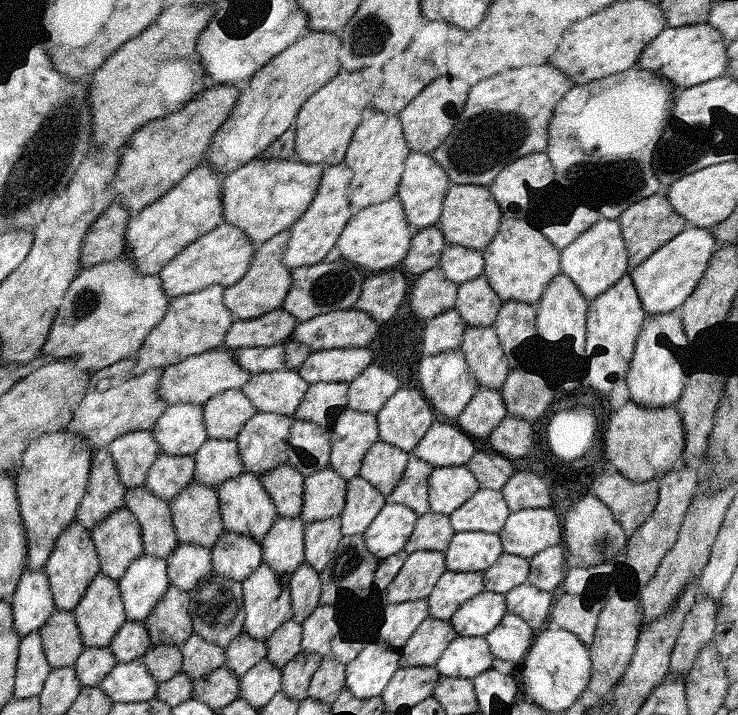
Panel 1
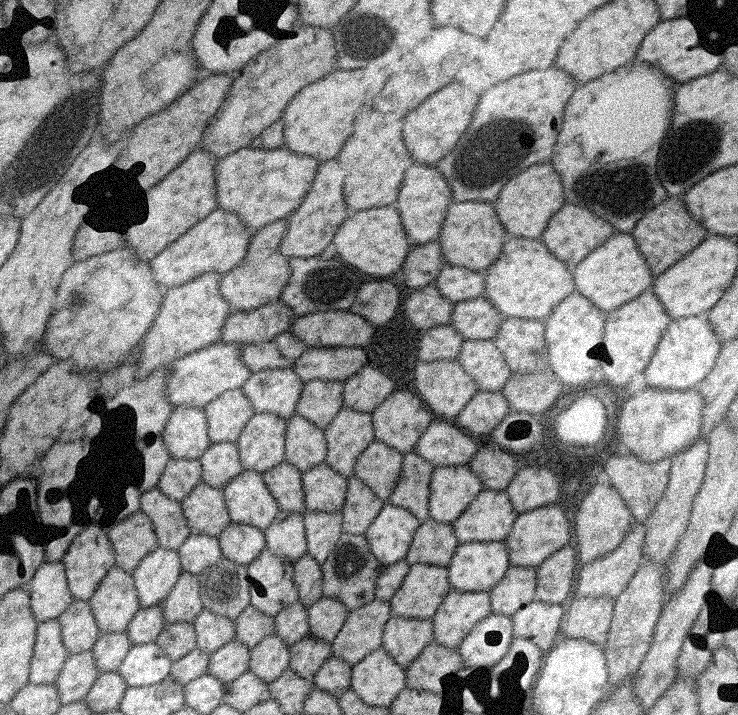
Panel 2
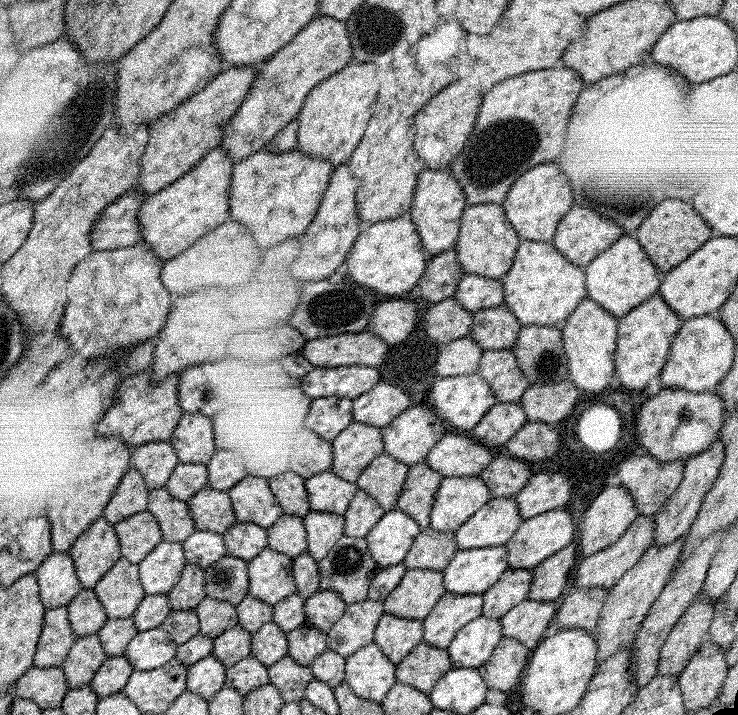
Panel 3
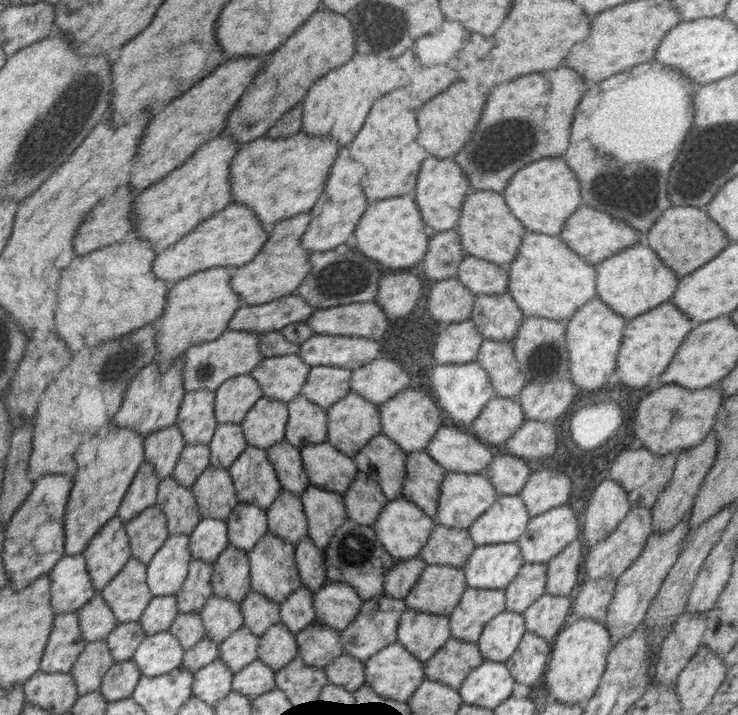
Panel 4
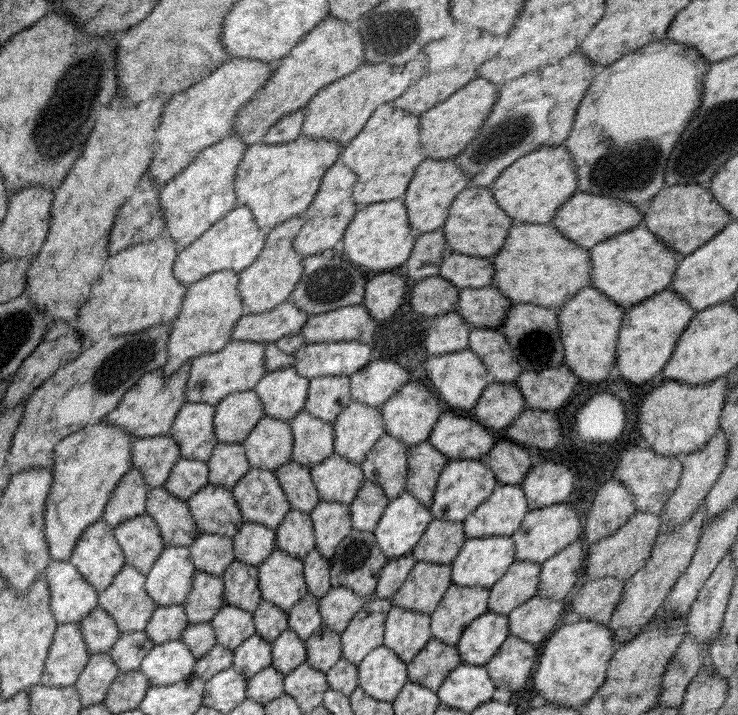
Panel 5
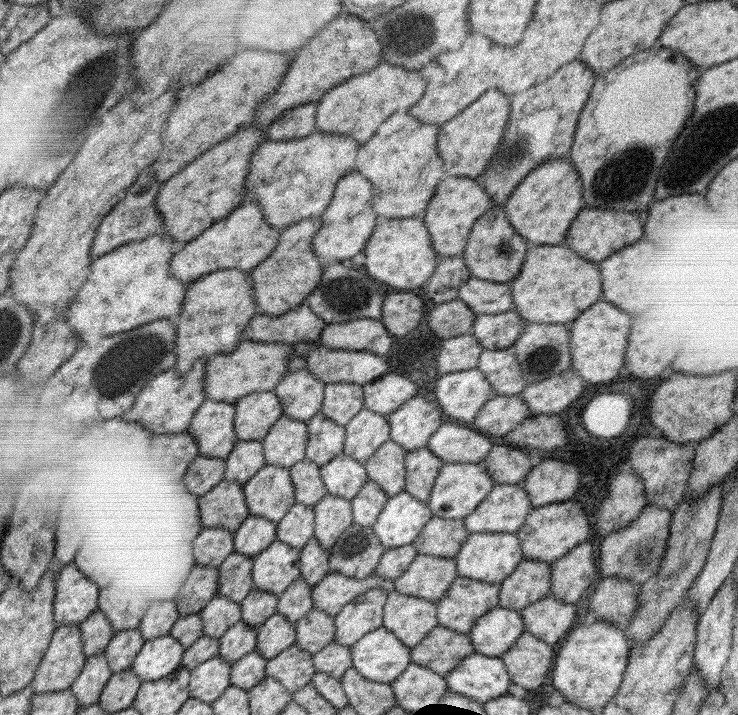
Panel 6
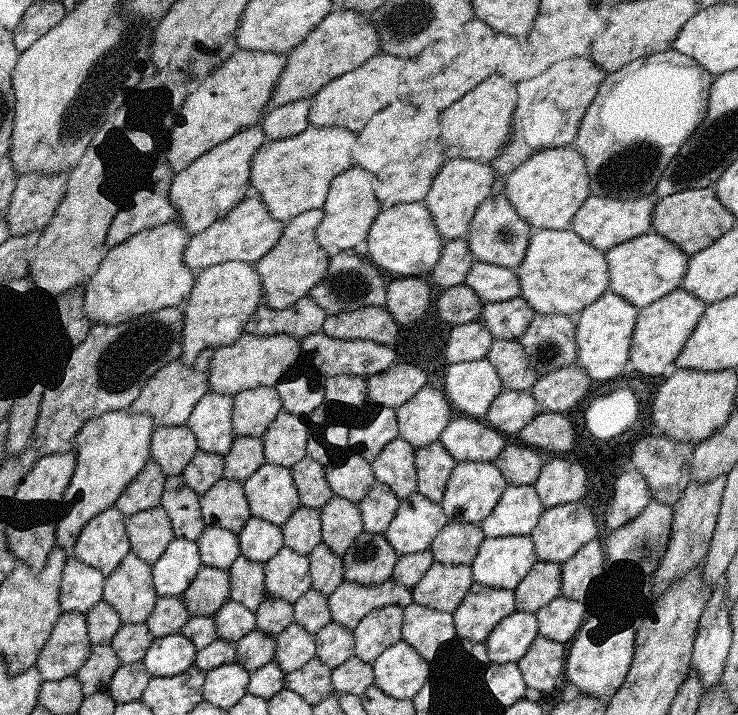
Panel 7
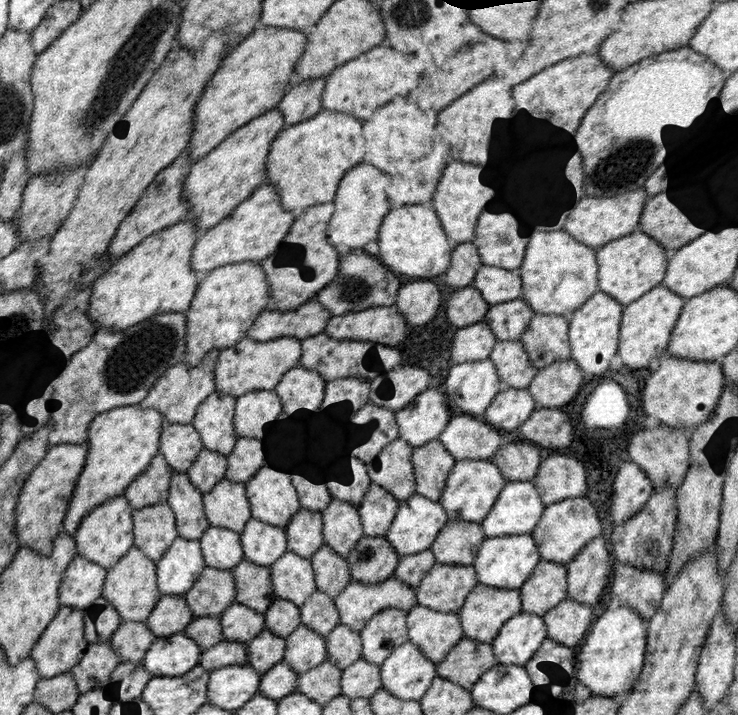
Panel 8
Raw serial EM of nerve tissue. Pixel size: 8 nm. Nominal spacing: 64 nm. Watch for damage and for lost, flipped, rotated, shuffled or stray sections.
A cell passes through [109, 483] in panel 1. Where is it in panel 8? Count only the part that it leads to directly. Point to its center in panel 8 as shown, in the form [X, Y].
[153, 487]

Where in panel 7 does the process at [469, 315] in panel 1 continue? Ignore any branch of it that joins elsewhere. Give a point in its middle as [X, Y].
[509, 321]

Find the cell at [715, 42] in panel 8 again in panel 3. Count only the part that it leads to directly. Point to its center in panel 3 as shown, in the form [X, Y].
[703, 49]

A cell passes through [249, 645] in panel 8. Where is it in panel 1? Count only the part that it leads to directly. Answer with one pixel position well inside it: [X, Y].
[219, 689]

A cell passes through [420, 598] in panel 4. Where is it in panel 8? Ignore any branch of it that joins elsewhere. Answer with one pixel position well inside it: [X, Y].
[446, 587]

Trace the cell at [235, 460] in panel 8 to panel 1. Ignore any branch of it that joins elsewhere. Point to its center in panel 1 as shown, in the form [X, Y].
[218, 460]

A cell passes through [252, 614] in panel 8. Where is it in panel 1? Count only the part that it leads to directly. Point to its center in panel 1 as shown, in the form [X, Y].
[201, 657]

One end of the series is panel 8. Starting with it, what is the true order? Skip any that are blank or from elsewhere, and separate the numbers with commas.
8, 7, 6, 5, 4, 3, 2, 1

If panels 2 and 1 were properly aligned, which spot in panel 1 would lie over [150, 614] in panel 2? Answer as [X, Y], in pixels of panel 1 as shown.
[141, 629]

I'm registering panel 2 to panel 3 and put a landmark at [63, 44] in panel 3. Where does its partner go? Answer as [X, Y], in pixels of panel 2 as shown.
[58, 40]

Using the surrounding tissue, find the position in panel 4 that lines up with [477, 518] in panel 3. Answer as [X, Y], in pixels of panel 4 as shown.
[482, 516]

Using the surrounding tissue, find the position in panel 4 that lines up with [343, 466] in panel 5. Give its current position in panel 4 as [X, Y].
[339, 453]

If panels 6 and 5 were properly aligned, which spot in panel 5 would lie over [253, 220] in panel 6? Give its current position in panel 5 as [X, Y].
[250, 220]

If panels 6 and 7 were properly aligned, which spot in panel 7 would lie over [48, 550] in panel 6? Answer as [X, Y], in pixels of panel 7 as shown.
[46, 540]

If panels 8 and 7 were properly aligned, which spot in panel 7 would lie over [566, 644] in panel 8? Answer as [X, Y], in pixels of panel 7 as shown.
[562, 639]

